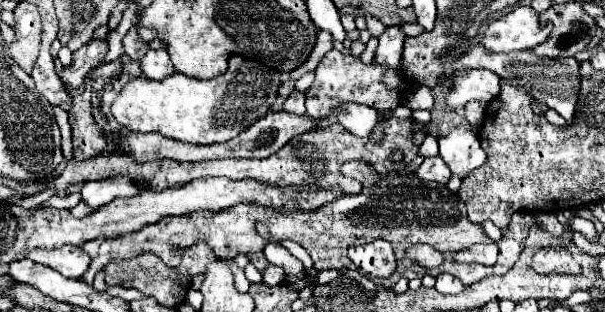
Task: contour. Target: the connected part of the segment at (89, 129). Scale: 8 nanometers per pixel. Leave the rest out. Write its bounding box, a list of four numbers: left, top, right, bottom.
[69,85,105,159]

